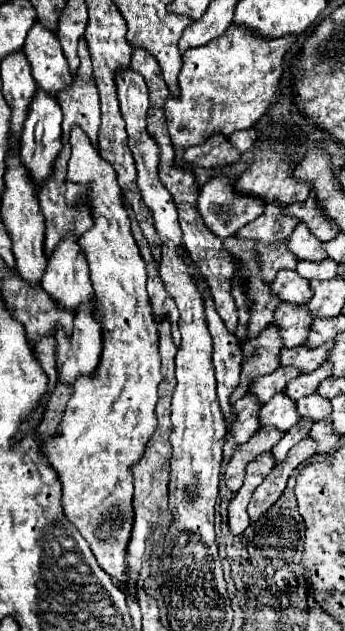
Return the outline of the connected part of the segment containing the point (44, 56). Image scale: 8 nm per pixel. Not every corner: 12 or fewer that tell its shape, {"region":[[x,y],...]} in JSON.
{"region":[[39,21],[25,55],[41,89],[57,95],[71,71],[57,35]]}

